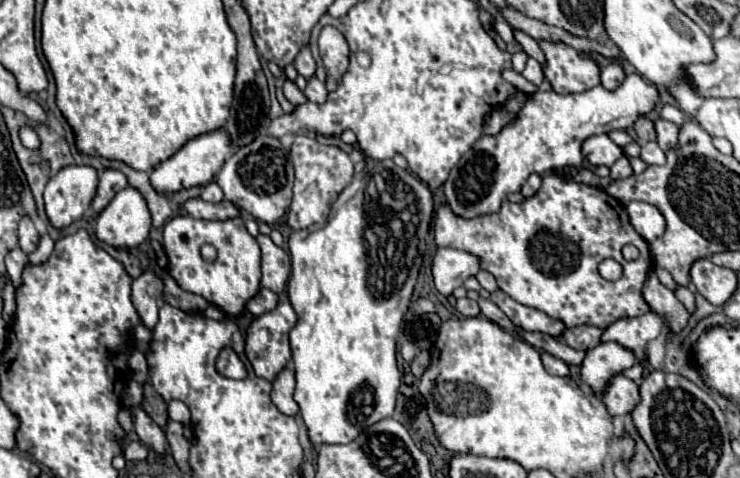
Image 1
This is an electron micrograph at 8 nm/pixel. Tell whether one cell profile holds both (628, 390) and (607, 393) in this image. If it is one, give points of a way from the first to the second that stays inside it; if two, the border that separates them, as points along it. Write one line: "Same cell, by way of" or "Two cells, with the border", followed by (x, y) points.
Same cell, by way of (618, 388)

